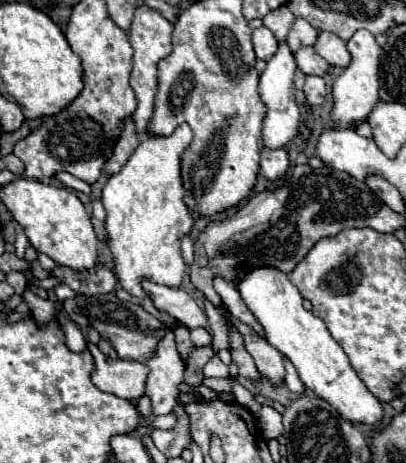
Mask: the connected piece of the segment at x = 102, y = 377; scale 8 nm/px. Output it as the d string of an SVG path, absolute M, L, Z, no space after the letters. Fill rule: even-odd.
M88 344L88 350L94 356L96 370L92 374L92 382L110 394L116 394L126 400L138 400L144 396L148 366L134 360L120 360L108 358L100 352L96 344Z

